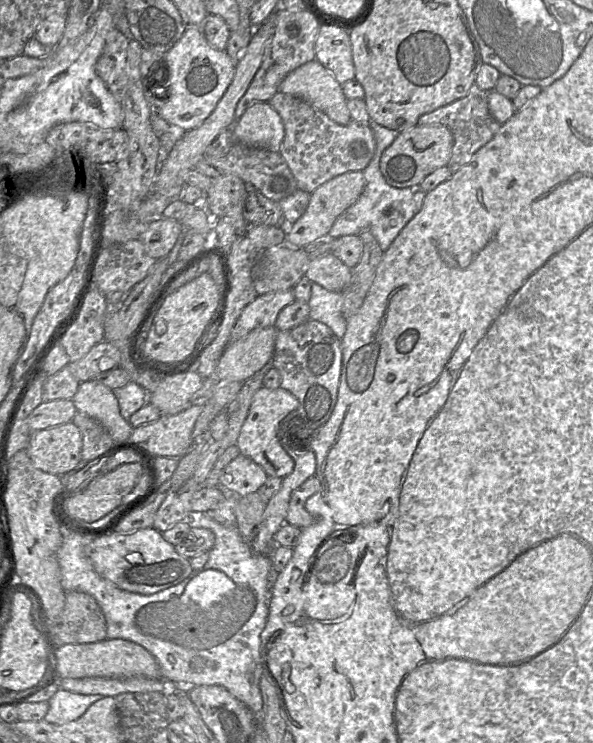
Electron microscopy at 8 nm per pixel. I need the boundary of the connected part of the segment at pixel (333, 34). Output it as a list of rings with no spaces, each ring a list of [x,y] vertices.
[[[336,27],[319,28],[315,42],[315,59],[342,85],[355,79],[349,34]]]

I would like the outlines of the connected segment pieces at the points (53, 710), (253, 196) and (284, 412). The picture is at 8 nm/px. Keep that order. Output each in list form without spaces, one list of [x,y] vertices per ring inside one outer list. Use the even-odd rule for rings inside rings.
[[[59,689],[48,701],[49,709],[44,717],[47,723],[64,725],[79,719],[101,695],[83,695]]]
[[[245,183],[247,196],[243,206],[243,217],[249,225],[285,227],[285,219],[277,202],[266,198],[253,185]]]
[[[261,387],[253,396],[236,445],[240,454],[249,457],[261,466],[269,477],[284,478],[293,471],[294,461],[282,448],[277,435],[279,422],[297,408],[296,397],[281,387],[276,389]]]

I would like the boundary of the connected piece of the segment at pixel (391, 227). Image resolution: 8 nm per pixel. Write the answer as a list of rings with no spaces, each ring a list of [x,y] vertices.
[[[370,122],[370,124],[376,141],[376,150],[372,160],[363,171],[366,186],[359,199],[336,219],[328,236],[336,239],[346,235],[359,235],[363,230],[369,230],[385,252],[416,214],[413,201],[414,188],[398,188],[389,185],[380,170],[383,152],[394,142],[400,132],[377,123]]]

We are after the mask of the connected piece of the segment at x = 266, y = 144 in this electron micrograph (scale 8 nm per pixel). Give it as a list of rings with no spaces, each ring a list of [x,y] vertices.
[[[268,103],[249,107],[233,127],[237,143],[279,152],[284,139],[284,126],[280,115]]]

